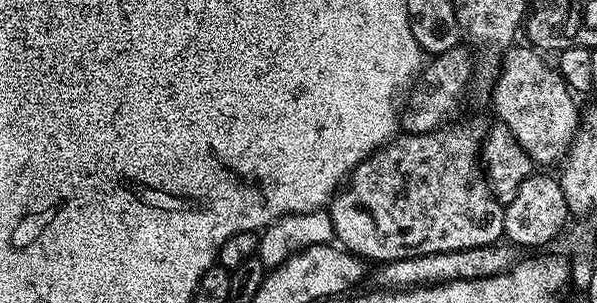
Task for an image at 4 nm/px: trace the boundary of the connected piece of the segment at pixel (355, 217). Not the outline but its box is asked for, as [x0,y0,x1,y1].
[328,117,504,263]

